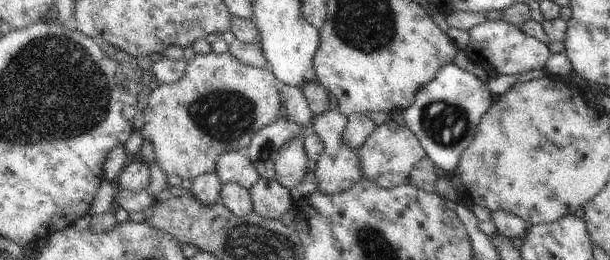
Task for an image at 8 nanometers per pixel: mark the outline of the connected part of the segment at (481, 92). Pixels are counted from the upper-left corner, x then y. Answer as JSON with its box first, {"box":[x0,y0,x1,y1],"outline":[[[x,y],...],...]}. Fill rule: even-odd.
{"box":[402,62,495,173],"outline":[[[452,62],[445,64],[430,82],[418,89],[414,104],[402,115],[406,126],[418,137],[430,160],[448,173],[456,168],[460,155],[470,146],[480,119],[495,98],[487,82]]]}

